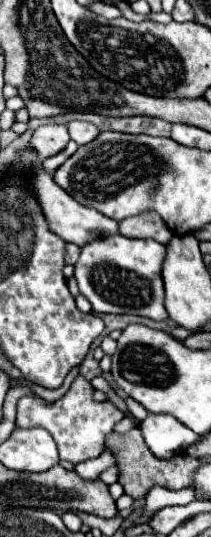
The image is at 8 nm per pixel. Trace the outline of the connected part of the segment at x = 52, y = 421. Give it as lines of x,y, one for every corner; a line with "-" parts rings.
76,377
74,383
70,385
70,389
66,391
64,397
60,397
56,401
56,405
44,405
42,397
22,397
18,401
18,417
16,417
16,427
44,427
52,433
58,451
60,451
60,459
72,461
74,465
100,457
104,451
104,441
106,435
112,433
114,425
124,417
122,411
118,411
112,403
102,401
96,403
92,399
92,385
84,379
84,377

